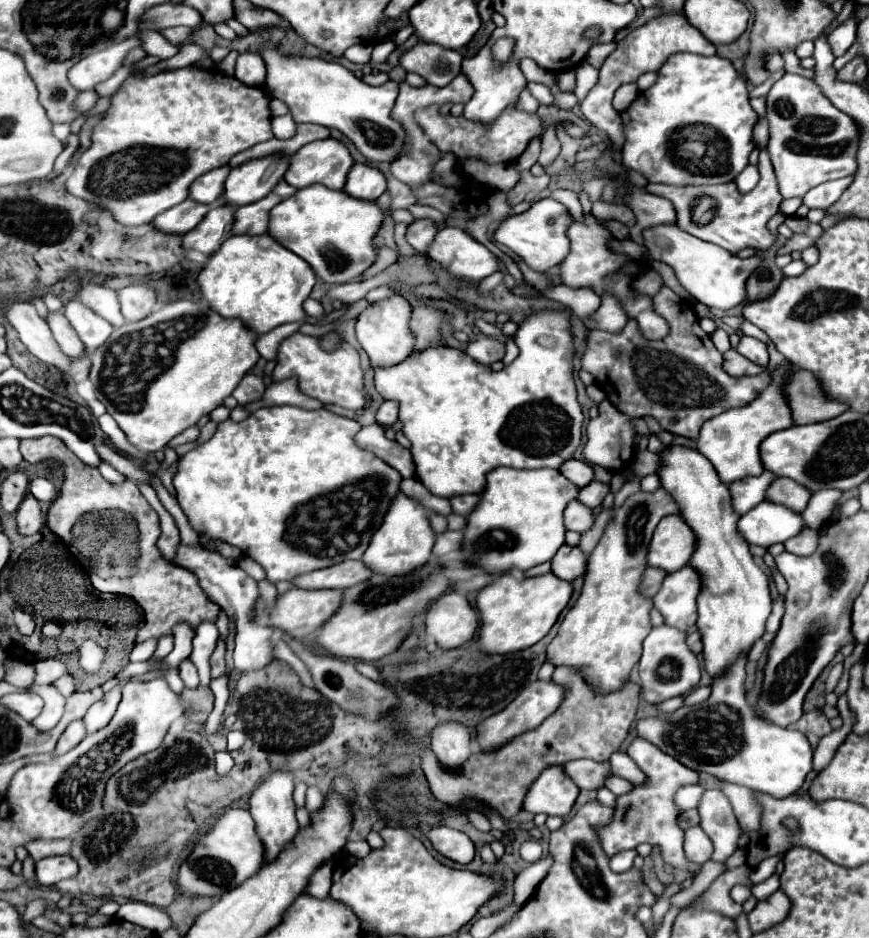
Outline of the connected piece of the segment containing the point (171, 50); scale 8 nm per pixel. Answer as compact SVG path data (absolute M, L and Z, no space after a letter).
M147 31L147 33L143 33L143 49L145 49L149 55L159 57L161 61L177 55L177 51L179 51L179 47L167 43L167 41L163 39L163 35L157 33L157 31Z

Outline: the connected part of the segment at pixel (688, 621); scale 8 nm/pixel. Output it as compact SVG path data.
M681 567L675 573L669 573L663 579L661 589L653 597L655 609L661 611L665 625L675 627L679 631L689 631L697 621L697 605L695 599L699 595L701 581L697 571L691 567Z

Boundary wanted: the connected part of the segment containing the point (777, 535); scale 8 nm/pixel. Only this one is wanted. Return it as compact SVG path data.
M759 503L751 511L739 517L739 533L749 545L769 547L773 543L785 543L803 529L799 513L775 503Z

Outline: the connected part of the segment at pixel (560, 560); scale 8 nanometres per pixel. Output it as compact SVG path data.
M563 545L555 553L555 559L551 559L551 573L555 573L555 577L559 579L573 581L575 577L583 575L585 563L587 563L587 557L581 553L579 547Z

